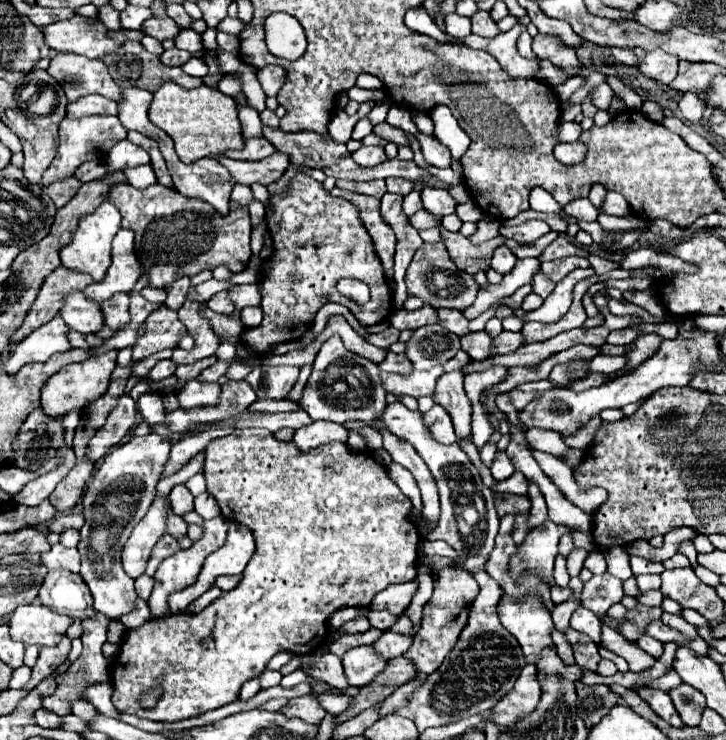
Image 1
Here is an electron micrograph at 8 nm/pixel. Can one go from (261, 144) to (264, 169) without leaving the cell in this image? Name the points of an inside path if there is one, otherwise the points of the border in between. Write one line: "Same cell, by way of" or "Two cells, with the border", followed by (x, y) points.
Two cells, with the border (223, 155), (226, 156), (226, 158), (231, 158), (232, 160), (237, 161), (258, 161), (266, 159), (268, 156), (271, 156), (276, 151)

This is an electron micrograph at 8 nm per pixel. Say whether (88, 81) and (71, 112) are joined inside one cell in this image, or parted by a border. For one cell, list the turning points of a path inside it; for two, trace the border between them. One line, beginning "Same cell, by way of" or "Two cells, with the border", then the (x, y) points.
Two cells, with the border (67, 103), (75, 102), (89, 95), (104, 96), (104, 98), (117, 103)

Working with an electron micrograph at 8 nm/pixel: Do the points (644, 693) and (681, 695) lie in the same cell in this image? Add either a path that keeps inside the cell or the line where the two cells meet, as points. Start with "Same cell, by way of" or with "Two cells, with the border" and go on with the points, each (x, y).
Two cells, with the border (668, 694), (670, 695), (673, 705), (675, 706), (675, 709), (678, 711), (678, 714), (680, 715), (680, 718), (682, 719), (682, 722), (685, 725)

